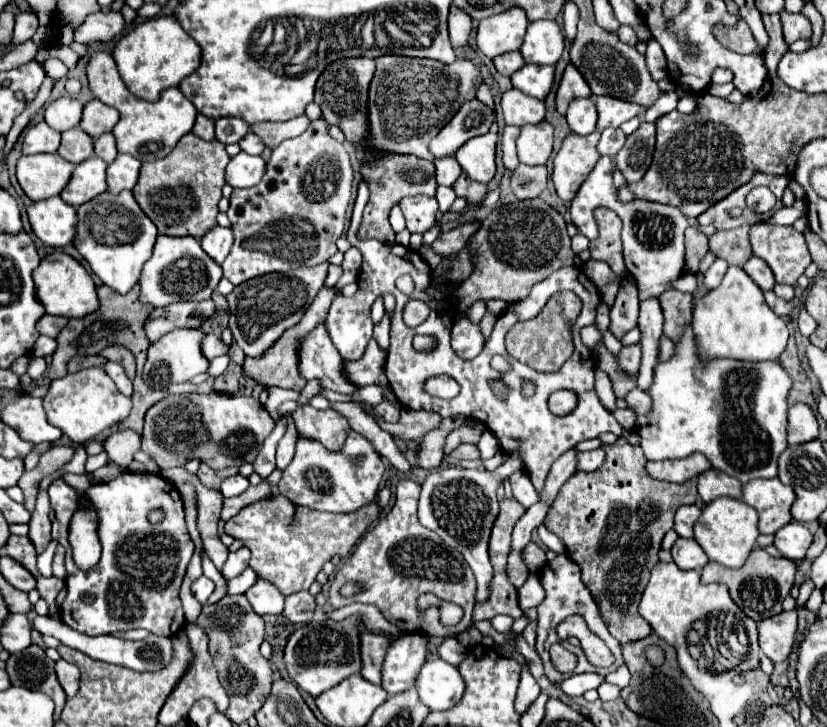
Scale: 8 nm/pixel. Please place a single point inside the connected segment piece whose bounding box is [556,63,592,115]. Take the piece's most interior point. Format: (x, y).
(572, 85)

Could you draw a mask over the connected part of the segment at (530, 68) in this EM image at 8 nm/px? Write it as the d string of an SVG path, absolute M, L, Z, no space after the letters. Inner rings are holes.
M524 65L516 73L512 73L512 85L522 93L544 99L554 81L554 67L548 65Z

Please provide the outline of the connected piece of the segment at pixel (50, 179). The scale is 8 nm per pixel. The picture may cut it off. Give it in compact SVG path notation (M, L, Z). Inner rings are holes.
M26 155L18 159L16 165L16 177L22 187L22 191L32 199L48 199L58 195L70 175L74 171L74 165L68 161L62 161L62 157L54 155Z

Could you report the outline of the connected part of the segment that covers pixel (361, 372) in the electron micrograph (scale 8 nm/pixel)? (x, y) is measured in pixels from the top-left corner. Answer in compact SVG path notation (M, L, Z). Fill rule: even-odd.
M370 341L366 347L366 353L358 361L344 361L344 375L346 379L356 387L366 385L378 385L382 389L382 397L388 403L396 403L394 393L388 387L386 375L384 375L384 363L386 363L386 351L376 343Z

